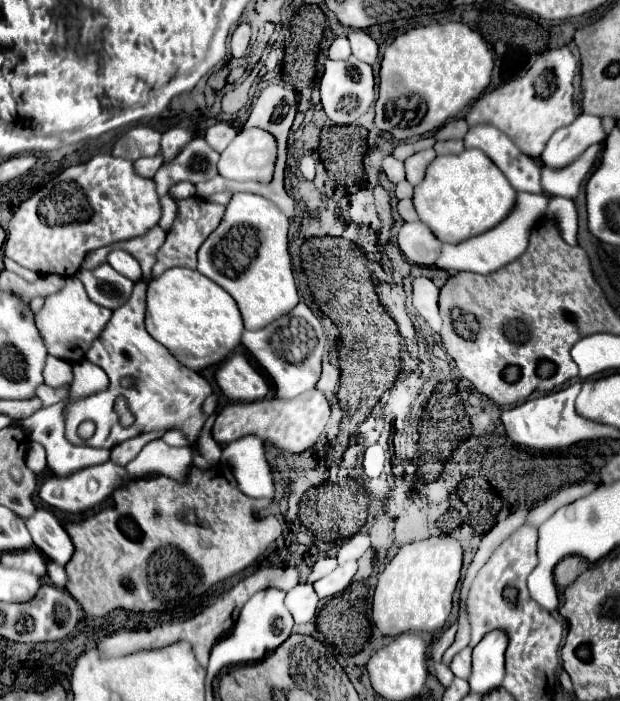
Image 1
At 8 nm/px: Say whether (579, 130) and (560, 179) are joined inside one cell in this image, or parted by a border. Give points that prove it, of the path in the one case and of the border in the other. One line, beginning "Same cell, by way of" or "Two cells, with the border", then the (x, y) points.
Two cells, with the border (542, 166), (555, 170), (566, 168), (577, 160), (589, 146), (603, 144)

